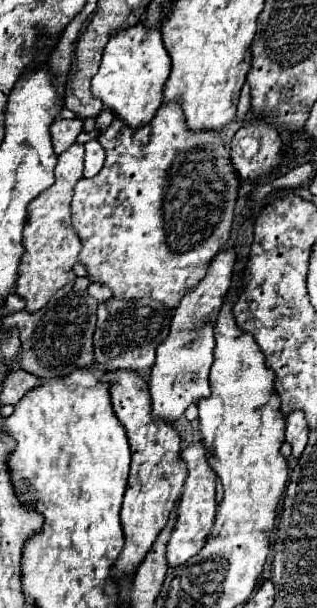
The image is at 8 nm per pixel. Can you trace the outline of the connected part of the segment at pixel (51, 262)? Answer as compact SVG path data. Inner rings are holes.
M72 144L66 152L58 156L56 182L28 204L28 220L24 226L24 240L22 240L24 254L18 266L16 294L26 300L26 310L30 312L38 312L40 308L44 308L53 296L55 299L66 296L76 280L72 266L78 262L78 252L82 246L70 222L70 200L76 182L82 178L82 170L84 170L84 146Z

